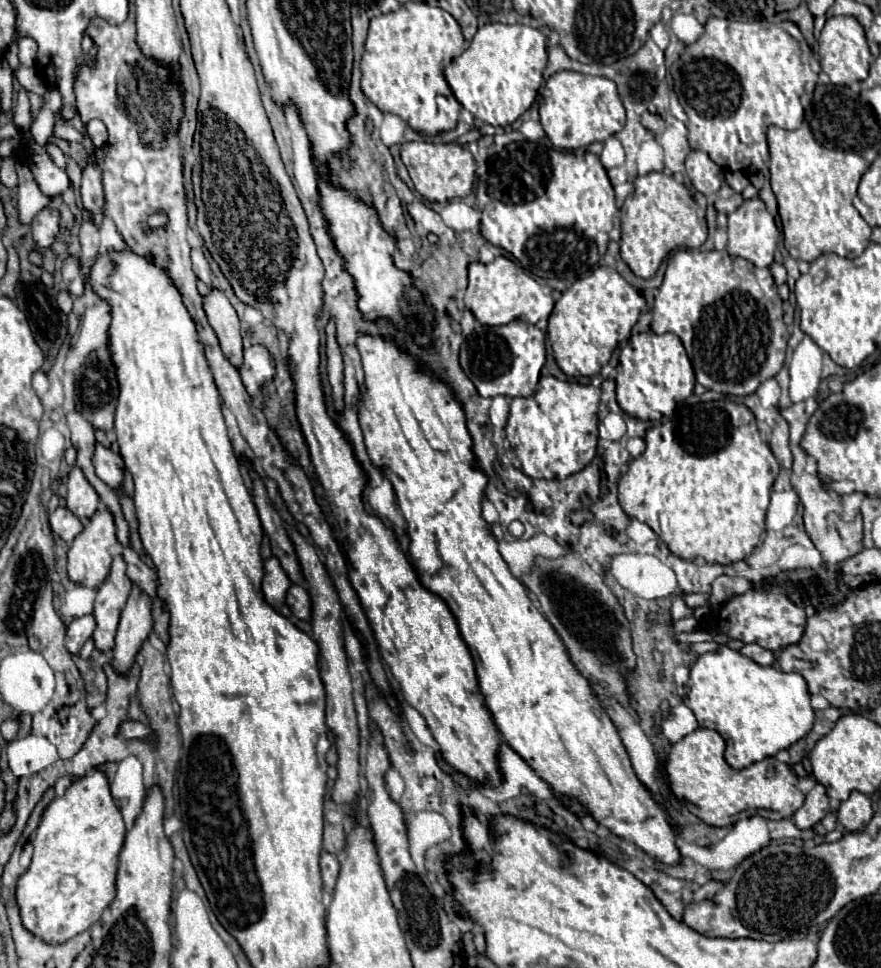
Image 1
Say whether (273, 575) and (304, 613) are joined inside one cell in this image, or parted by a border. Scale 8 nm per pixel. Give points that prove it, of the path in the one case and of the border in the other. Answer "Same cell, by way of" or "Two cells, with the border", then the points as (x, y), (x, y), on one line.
Two cells, with the border (292, 617), (291, 609), (289, 608), (289, 605), (285, 602), (285, 600), (288, 589), (290, 589), (290, 587), (292, 587), (293, 584)

